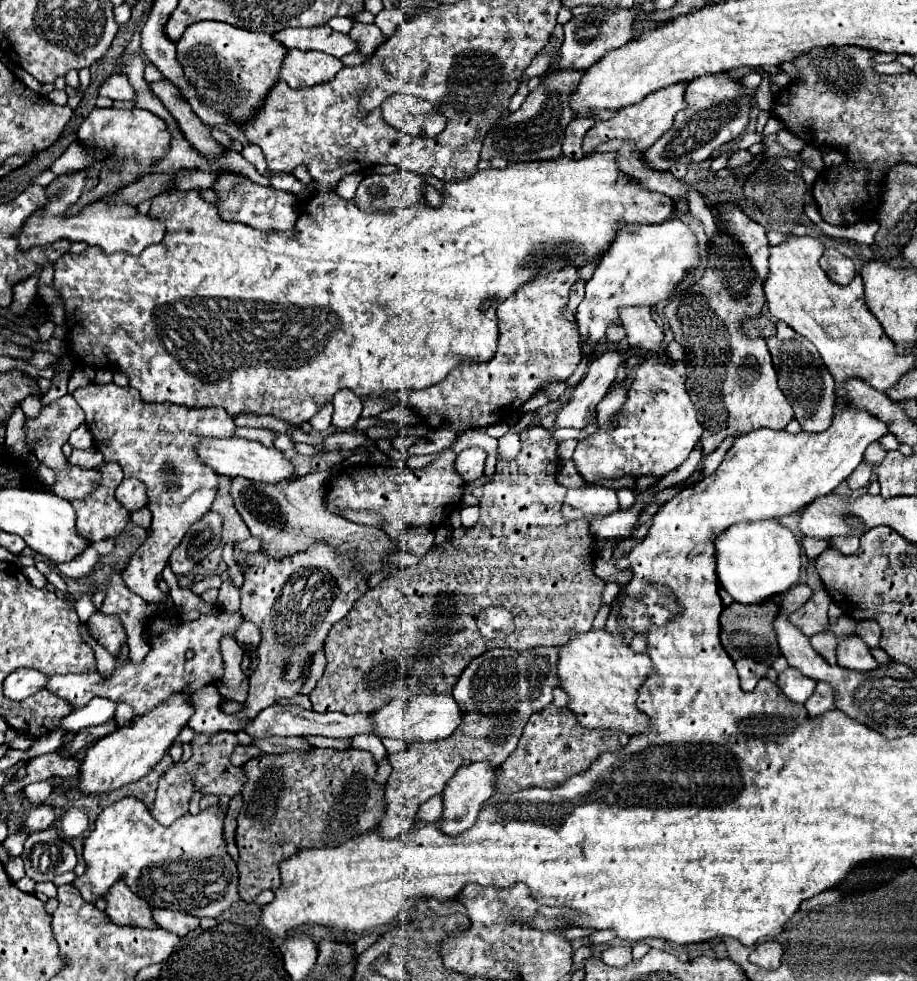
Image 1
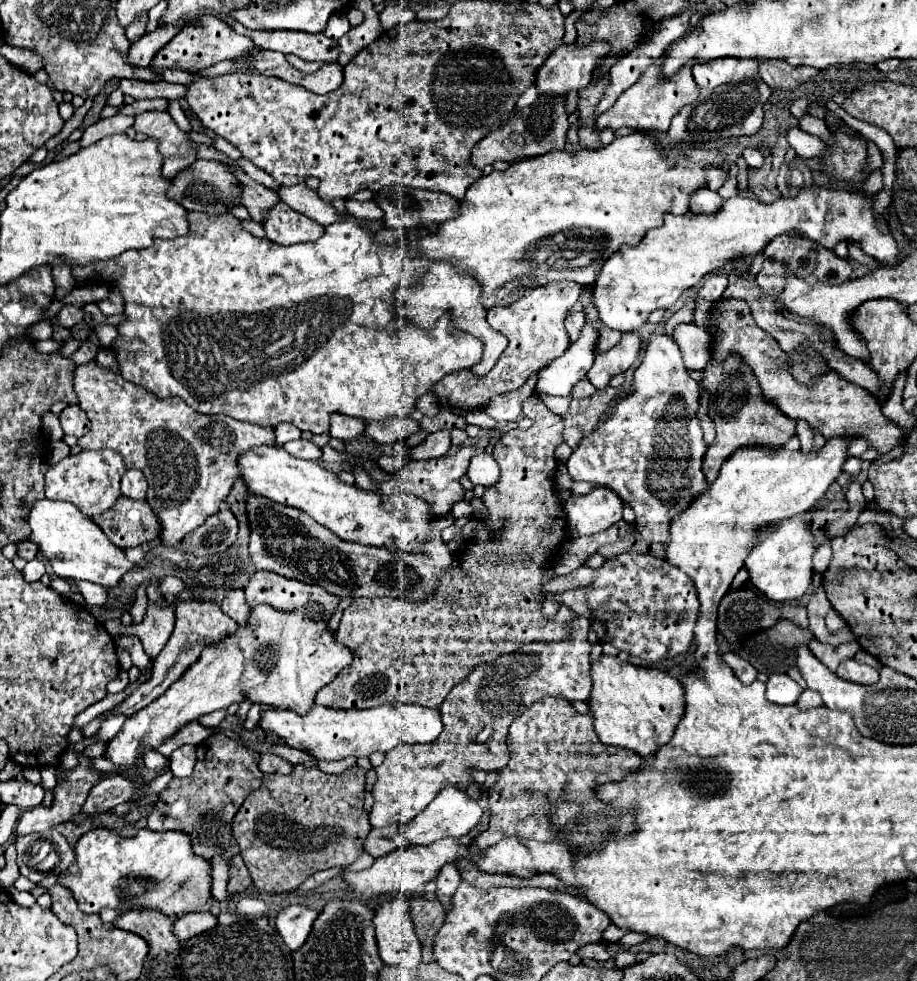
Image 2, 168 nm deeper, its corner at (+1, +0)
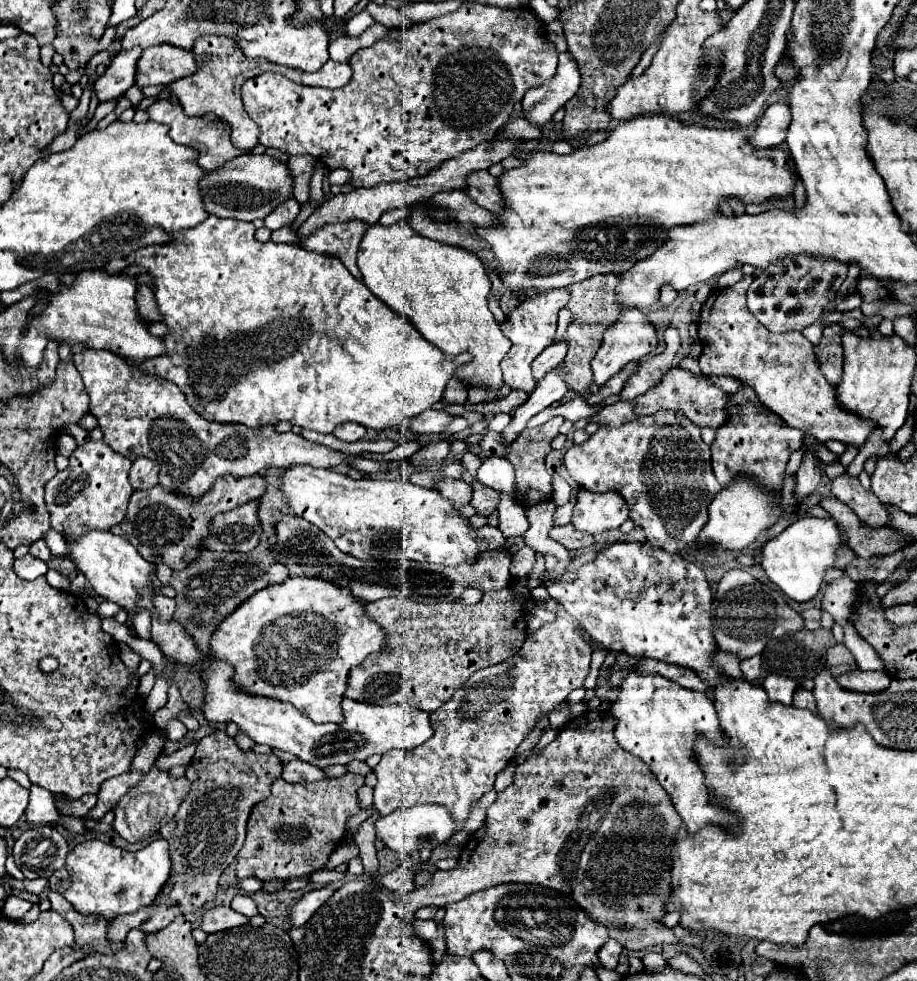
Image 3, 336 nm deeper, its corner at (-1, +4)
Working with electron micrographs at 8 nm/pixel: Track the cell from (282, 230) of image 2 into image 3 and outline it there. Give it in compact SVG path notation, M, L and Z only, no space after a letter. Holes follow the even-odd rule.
M352 220L352 222L344 222L344 224L324 224L318 230L314 230L312 234L300 236L292 224L286 224L280 230L272 232L272 242L296 244L296 246L302 246L302 248L314 250L314 252L336 254L344 260L346 268L356 278L362 278L360 270L356 266L356 254L358 254L360 240L368 228L370 226L360 220Z

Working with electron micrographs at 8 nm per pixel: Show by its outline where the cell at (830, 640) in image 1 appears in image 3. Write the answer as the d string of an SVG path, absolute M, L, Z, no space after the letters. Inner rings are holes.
M836 644L836 646L828 648L828 652L826 652L828 666L840 666L840 664L852 664L852 662L854 662L854 656L844 644Z

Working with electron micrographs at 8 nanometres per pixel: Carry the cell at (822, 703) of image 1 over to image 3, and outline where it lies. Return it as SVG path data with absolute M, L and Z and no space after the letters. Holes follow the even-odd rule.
M798 688L798 690L796 690L796 696L794 696L794 706L816 712L816 700L814 700L814 694L812 694L810 690L806 690L806 688Z

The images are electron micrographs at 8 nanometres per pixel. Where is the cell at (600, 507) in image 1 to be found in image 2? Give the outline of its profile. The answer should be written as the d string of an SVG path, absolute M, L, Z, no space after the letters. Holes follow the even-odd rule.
M594 488L586 496L572 496L564 506L566 526L572 538L608 530L622 520L622 500L608 488Z

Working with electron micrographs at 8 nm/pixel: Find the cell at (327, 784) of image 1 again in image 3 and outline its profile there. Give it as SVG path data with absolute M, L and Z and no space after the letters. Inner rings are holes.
M350 772L340 778L322 778L304 784L290 784L278 776L272 782L272 794L250 812L246 840L236 856L236 876L242 880L254 876L266 882L306 876L324 868L338 842L348 838L348 820L362 810L358 804L358 788L362 784L364 776Z

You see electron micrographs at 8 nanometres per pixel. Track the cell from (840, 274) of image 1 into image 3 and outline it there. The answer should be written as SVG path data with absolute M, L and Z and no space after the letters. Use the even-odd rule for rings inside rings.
M786 256L778 264L770 264L748 288L748 308L772 332L802 332L822 318L828 302L832 302L846 280L848 264L834 258Z

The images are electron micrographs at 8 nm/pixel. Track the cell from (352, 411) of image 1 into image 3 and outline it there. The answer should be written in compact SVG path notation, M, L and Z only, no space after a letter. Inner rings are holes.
M344 422L344 424L336 426L336 430L332 434L342 442L356 442L366 434L366 428L356 422Z

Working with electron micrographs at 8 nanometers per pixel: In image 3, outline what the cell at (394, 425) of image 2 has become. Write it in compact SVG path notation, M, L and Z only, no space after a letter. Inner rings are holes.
M428 410L412 420L414 434L440 434L446 430L450 422L450 414L444 410Z

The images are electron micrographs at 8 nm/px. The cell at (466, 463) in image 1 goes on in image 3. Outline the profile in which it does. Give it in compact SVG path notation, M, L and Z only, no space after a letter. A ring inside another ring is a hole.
M486 458L482 460L482 466L476 472L476 478L480 484L512 494L514 488L514 468L506 458Z

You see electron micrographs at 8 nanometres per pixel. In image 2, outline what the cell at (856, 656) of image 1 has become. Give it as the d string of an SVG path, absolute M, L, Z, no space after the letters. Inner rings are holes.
M844 660L838 666L836 676L842 680L848 680L848 682L854 682L854 684L864 684L864 686L878 682L878 672L872 666L858 664L856 660Z

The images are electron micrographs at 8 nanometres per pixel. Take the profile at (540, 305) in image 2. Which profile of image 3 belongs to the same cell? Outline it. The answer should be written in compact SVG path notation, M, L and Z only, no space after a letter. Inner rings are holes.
M556 288L556 290L546 290L540 292L534 298L528 298L520 302L504 322L500 322L502 332L506 338L510 338L512 348L502 360L502 374L504 374L504 384L508 384L512 390L526 390L532 392L536 388L536 378L532 374L532 362L534 358L546 350L554 342L556 334L556 320L558 320L558 310L564 308L570 300L570 290L568 288Z

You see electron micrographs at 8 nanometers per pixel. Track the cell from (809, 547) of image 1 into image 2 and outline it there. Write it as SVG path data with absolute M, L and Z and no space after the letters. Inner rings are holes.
M826 540L824 544L818 546L816 554L814 554L814 570L822 576L826 572L826 566L830 564L832 558L832 548L830 548L830 540Z

